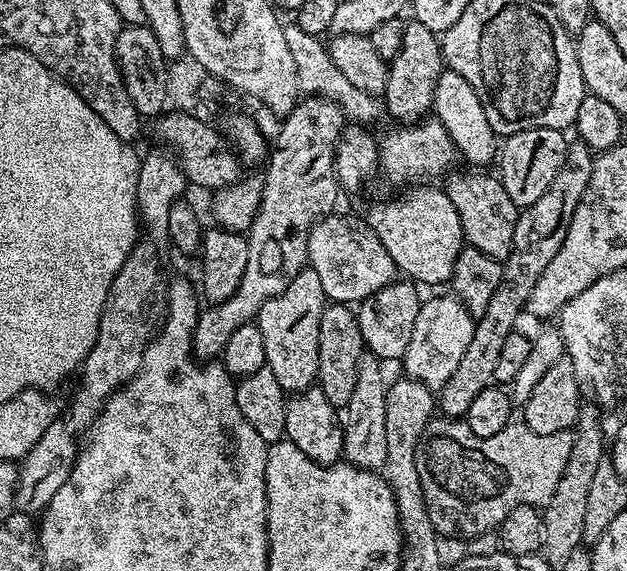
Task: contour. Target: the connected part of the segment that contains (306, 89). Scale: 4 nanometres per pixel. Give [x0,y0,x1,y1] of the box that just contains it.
[283,22,383,124]

